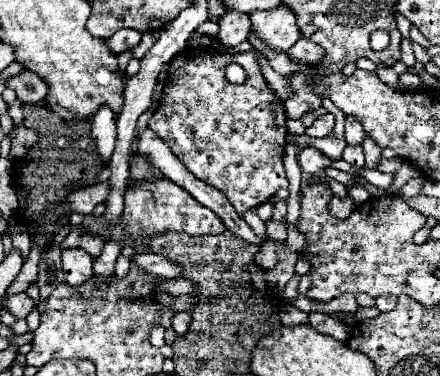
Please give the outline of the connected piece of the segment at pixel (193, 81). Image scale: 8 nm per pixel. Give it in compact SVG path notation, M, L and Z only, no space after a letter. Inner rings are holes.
M187 47L180 55L177 57L177 65L180 68L176 70L176 73L175 57L169 64L164 94L160 98L160 106L152 114L152 120L148 122L148 128L154 130L156 136L170 146L172 154L180 162L184 162L184 166L198 180L202 180L202 182L214 186L216 190L220 190L222 194L226 194L228 200L232 202L232 206L242 216L246 210L268 202L276 194L278 188L288 188L288 180L286 180L284 164L282 164L286 132L288 132L284 106L274 96L266 78L262 76L256 50L242 52L242 54L224 54L224 52L216 52L212 48ZM232 62L240 64L246 70L246 80L242 84L232 84L226 80L226 66Z

